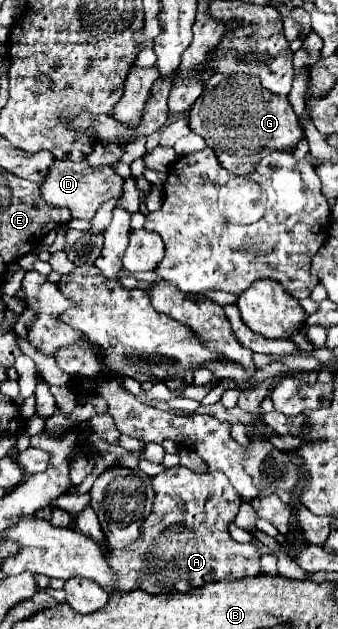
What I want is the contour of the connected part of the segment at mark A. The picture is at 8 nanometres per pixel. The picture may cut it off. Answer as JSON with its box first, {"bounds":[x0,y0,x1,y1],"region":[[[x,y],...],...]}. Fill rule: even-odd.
{"bounds":[109,467,259,595],"region":[[[171,467],[153,477],[155,503],[151,515],[141,523],[141,535],[135,543],[111,551],[109,563],[119,575],[121,591],[143,589],[151,595],[171,591],[191,591],[211,581],[235,581],[259,575],[259,557],[255,545],[237,543],[229,535],[229,523],[235,519],[241,497],[223,473],[193,473],[187,467]]]}

